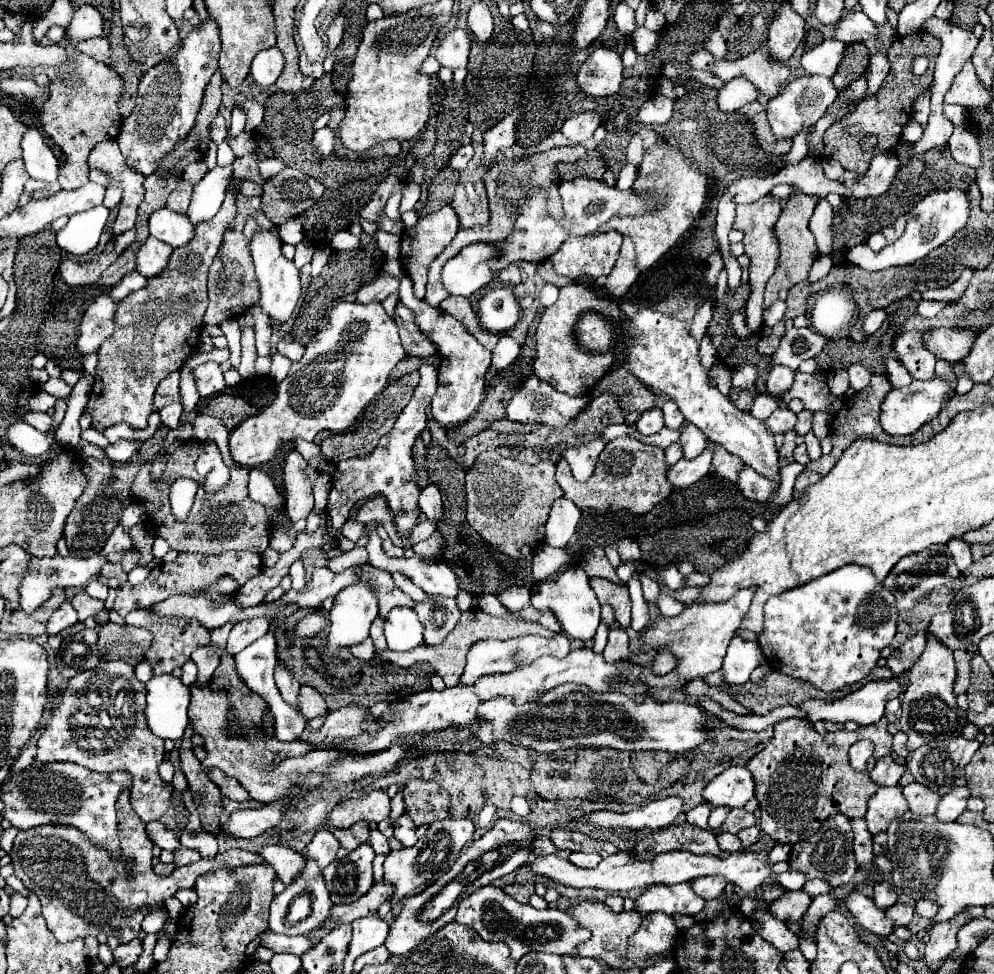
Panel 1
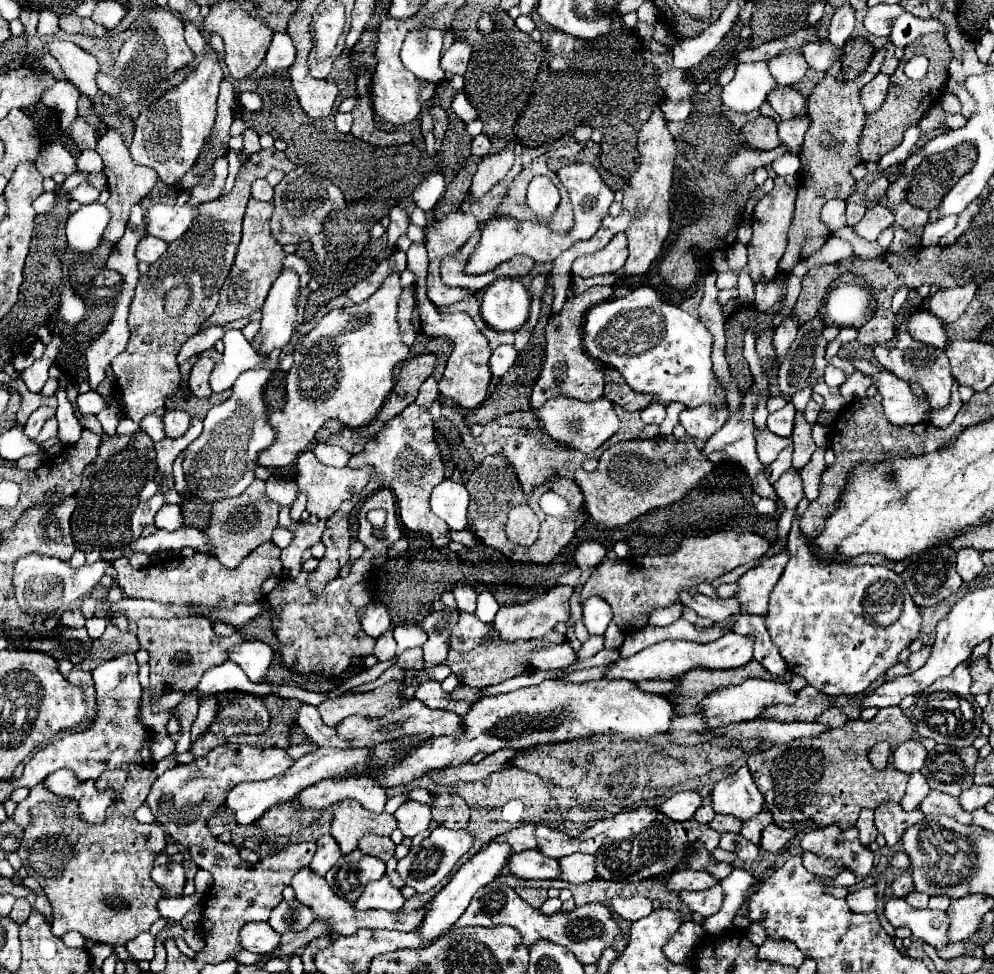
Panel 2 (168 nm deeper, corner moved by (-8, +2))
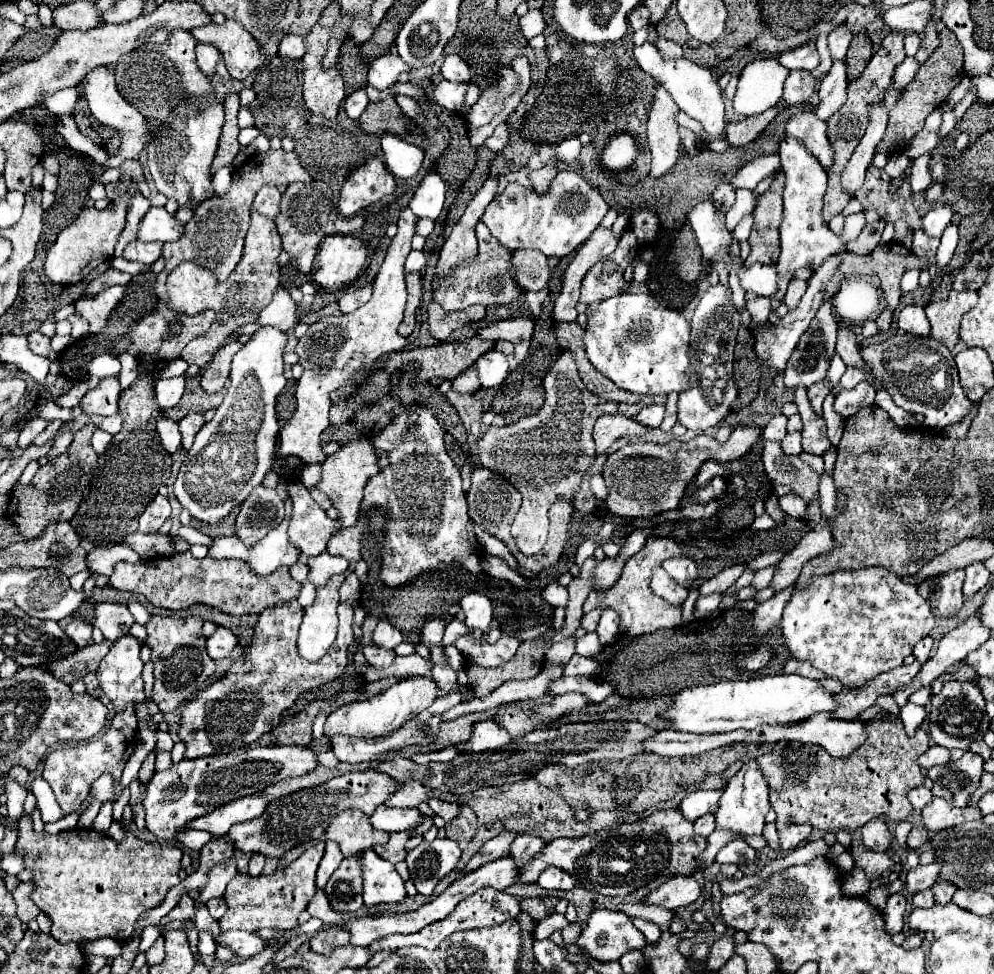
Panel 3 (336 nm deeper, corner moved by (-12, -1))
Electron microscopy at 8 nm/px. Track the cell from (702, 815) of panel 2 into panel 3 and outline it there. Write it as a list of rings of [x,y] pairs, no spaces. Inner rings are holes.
[[[704,815],[704,817],[700,817],[696,823],[694,823],[694,829],[696,829],[696,833],[700,833],[700,835],[704,835],[704,837],[708,837],[714,829],[716,829],[716,821],[714,821],[714,815]]]

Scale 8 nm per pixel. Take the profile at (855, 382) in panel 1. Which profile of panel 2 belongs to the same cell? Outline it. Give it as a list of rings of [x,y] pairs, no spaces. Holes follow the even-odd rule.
[[[854,372],[842,386],[840,386],[840,394],[844,396],[846,402],[852,402],[852,400],[862,400],[866,396],[866,390],[870,388],[870,378],[860,372]]]

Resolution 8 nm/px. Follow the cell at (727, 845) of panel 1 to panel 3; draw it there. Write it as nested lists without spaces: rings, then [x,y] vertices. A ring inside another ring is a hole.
[[[734,839],[730,843],[726,843],[718,855],[716,855],[716,861],[718,863],[736,863],[736,865],[742,865],[742,863],[752,863],[756,859],[756,851],[740,841],[740,839]]]

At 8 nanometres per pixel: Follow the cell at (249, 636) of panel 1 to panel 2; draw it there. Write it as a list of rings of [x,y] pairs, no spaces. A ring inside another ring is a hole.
[[[202,616],[184,618],[140,618],[138,620],[138,642],[150,654],[150,686],[160,692],[190,692],[202,678],[202,674],[228,660],[228,648],[246,642],[242,632],[230,638],[220,638],[212,632],[212,622]]]

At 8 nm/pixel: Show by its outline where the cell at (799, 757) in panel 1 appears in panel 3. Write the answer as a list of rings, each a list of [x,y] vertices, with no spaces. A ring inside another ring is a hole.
[[[880,713],[876,715],[876,719],[866,721],[864,731],[866,741],[844,759],[832,757],[828,751],[820,751],[820,745],[808,743],[788,743],[780,751],[770,751],[766,755],[756,757],[756,763],[770,787],[770,803],[776,811],[778,829],[786,829],[792,823],[810,823],[814,825],[814,829],[822,831],[856,831],[870,819],[880,815],[898,823],[912,813],[912,805],[908,803],[906,793],[914,787],[924,785],[924,775],[920,773],[916,759],[930,747],[928,733],[918,727],[912,737],[906,735],[902,721],[890,713]]]

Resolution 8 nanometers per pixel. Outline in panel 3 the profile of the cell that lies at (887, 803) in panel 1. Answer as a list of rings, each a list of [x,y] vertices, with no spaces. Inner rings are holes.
[[[912,827],[912,831],[910,831],[908,837],[906,837],[906,845],[908,845],[910,849],[922,847],[926,841],[928,841],[928,831],[926,831],[924,827]]]

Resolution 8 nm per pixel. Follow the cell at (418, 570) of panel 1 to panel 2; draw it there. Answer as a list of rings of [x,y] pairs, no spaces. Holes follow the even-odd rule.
[[[456,584],[454,586],[454,596],[456,596],[456,602],[458,602],[458,608],[464,610],[464,612],[474,612],[476,610],[476,592],[472,590],[472,586],[468,584]]]

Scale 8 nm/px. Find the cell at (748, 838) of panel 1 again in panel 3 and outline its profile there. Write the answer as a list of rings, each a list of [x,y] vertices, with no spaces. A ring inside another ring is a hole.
[[[790,825],[788,829],[780,831],[780,851],[790,853],[794,851],[800,843],[806,841],[806,837],[812,833],[812,825]]]

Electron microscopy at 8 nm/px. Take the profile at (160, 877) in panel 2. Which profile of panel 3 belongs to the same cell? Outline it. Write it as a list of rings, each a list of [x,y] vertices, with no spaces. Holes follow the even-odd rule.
[[[182,895],[178,905],[164,917],[164,923],[160,923],[160,931],[164,931],[164,927],[170,923],[170,921],[180,921],[180,919],[188,919],[194,915],[194,901],[188,897],[188,895]]]

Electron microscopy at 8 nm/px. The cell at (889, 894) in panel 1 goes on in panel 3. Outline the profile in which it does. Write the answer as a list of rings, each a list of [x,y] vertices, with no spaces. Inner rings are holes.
[[[930,863],[930,865],[918,865],[906,873],[906,889],[908,893],[918,893],[924,889],[930,889],[936,875],[940,873],[940,863]]]

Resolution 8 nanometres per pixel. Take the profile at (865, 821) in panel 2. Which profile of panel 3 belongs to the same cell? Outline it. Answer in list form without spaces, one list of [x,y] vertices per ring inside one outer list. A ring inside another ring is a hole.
[[[872,819],[862,827],[862,843],[872,851],[886,851],[890,847],[892,835],[882,819]]]

